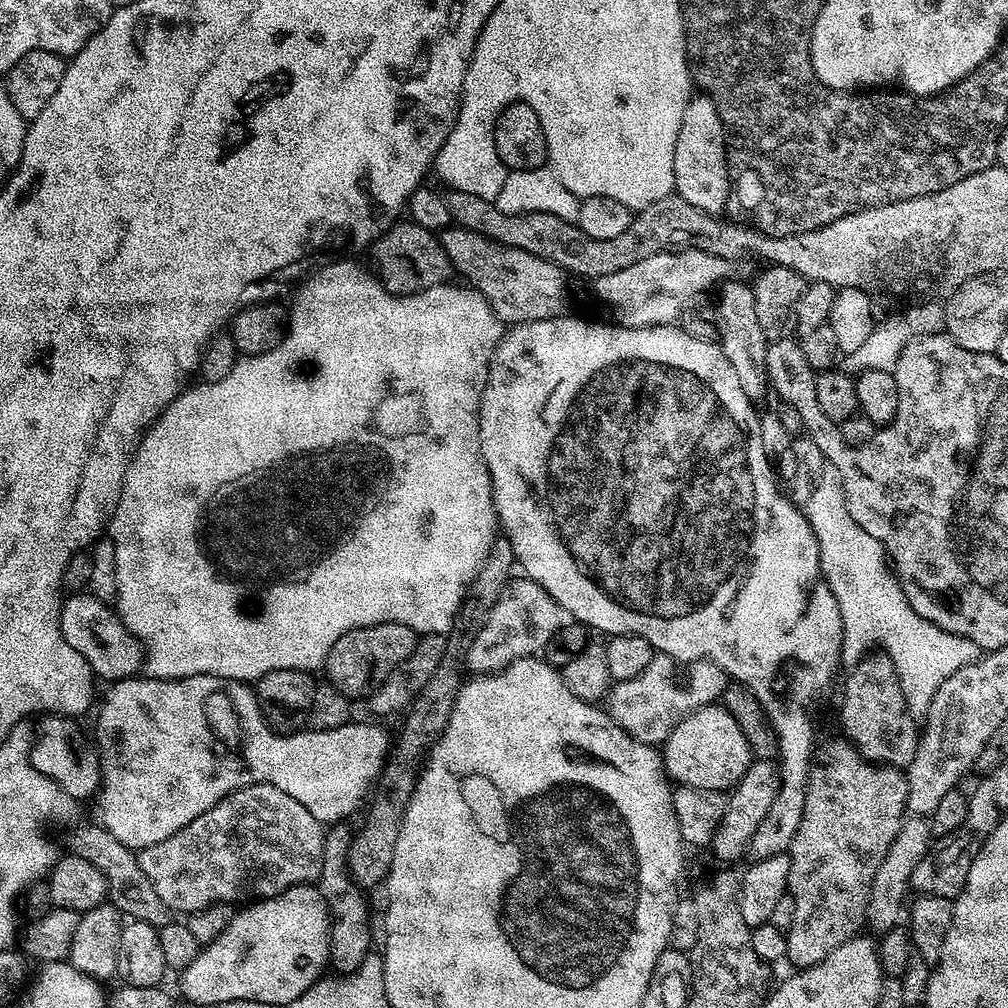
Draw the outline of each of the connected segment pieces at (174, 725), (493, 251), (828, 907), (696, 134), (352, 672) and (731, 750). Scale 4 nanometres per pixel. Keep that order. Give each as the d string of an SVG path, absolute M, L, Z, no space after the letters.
M137 674L127 680L113 680L105 688L108 689L105 692L103 689L99 701L94 741L100 757L100 820L105 833L133 850L166 842L170 834L178 834L182 826L206 814L223 796L255 784L278 786L294 802L302 802L321 825L347 821L344 819L360 803L365 803L390 751L390 736L388 740L376 722L349 722L321 732L292 730L285 734L274 730L264 718L255 691L243 680L206 674L181 680L157 680Z
M449 226L438 236L442 250L446 250L446 258L453 269L456 268L465 276L467 283L475 288L485 304L494 310L500 323L505 326L513 324L529 324L539 320L549 320L555 316L563 316L568 308L569 273L559 268L554 262L538 258L526 250L518 250L514 246L506 246L502 242L494 242L482 234L473 232L470 228Z
M843 738L822 744L815 749L808 769L802 822L798 822L790 849L792 861L787 893L793 896L796 907L794 924L786 932L786 960L796 970L822 962L826 954L834 954L842 942L851 940L865 927L870 886L886 858L886 850L890 850L890 844L898 834L908 793L908 778L901 769L890 768L886 764L873 764Z
M693 95L682 110L682 126L674 146L674 182L675 195L706 214L720 216L728 207L728 149L718 106L709 96Z
M398 622L350 630L342 634L338 642L334 642L328 660L324 663L323 671L328 672L327 683L349 698L367 698L375 688L382 686L382 682L386 682L386 678L390 678L390 674L394 674L394 670L398 670L398 666L402 666L402 662L406 662L406 658L410 658L417 639L418 634L414 629Z
M715 703L691 712L689 716L682 718L682 722L678 722L674 726L671 734L664 739L662 759L669 781L686 788L724 792L735 788L736 783L742 778L742 774L746 774L746 770L752 765L754 757L746 742L746 734L742 734L742 726L738 726L738 722L734 722L734 714L730 714L719 703Z

